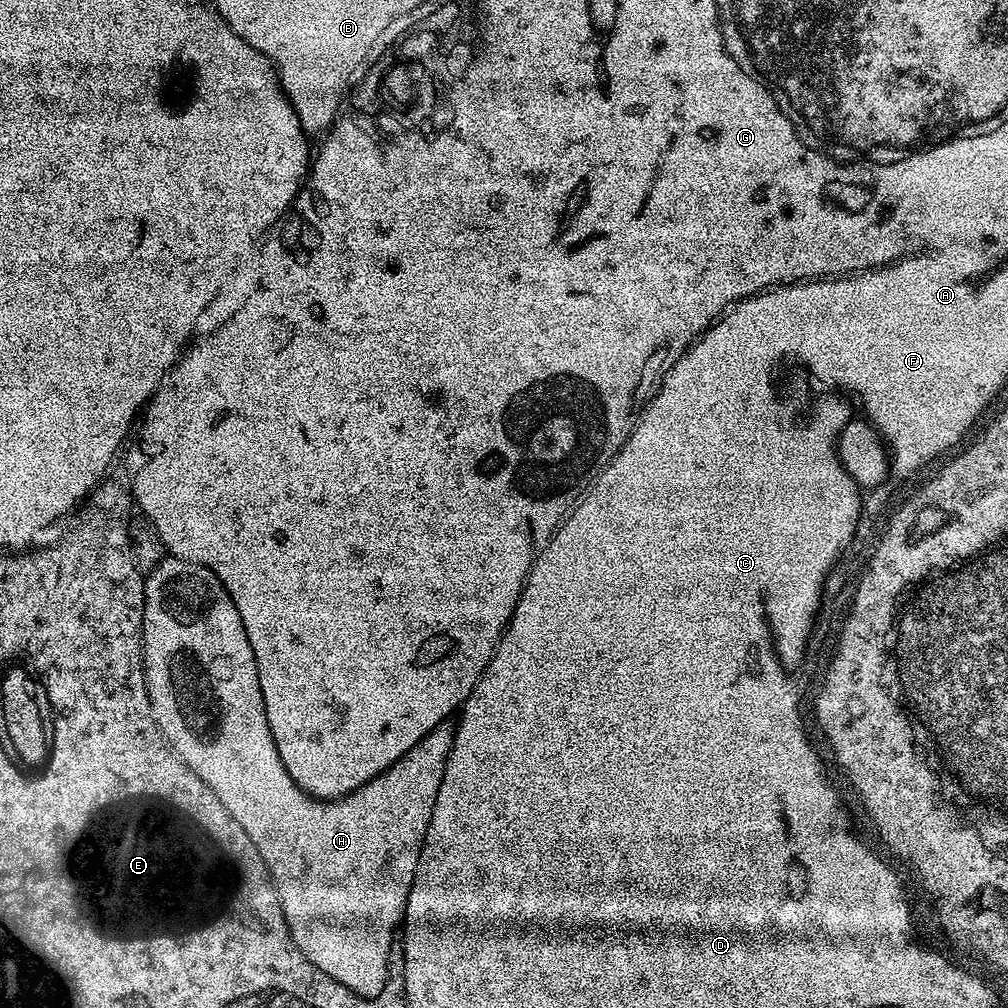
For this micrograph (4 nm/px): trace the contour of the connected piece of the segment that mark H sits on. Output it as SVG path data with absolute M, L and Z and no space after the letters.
M171 554L165 555L161 560L157 560L156 564L153 565L147 575L144 576L144 630L142 635L144 638L144 677L146 678L148 697L150 698L150 706L152 707L154 718L156 719L156 725L160 728L160 732L164 736L164 739L167 740L169 748L179 756L180 761L183 762L183 764L190 766L190 770L194 770L194 774L198 774L198 778L202 778L202 782L206 782L206 786L210 786L210 790L214 790L214 794L222 802L222 806L226 806L228 813L235 818L237 829L243 832L244 835L249 836L254 842L258 854L262 854L264 864L268 868L269 874L272 875L272 883L276 886L276 893L280 896L280 905L284 911L284 917L288 923L288 929L292 935L292 940L298 946L298 950L302 950L304 957L314 966L318 966L318 970L322 970L322 974L334 978L334 982L346 986L354 994L358 994L365 998L377 996L378 993L384 989L384 985L387 984L390 975L390 963L388 964L388 959L392 956L392 939L394 939L395 936L397 939L398 929L401 927L404 918L406 902L410 898L410 886L414 882L414 874L418 870L418 862L420 861L420 855L424 849L424 839L428 833L430 818L434 814L434 802L438 798L438 790L442 786L442 778L446 774L446 762L448 761L448 755L452 749L452 737L454 735L453 725L445 722L439 724L434 730L430 730L430 734L426 734L426 738L422 738L422 742L418 742L418 746L414 746L401 760L391 764L391 766L389 766L382 774L378 774L373 780L366 782L361 788L351 792L349 796L342 796L338 800L317 800L316 797L309 796L307 792L303 792L303 790L295 784L290 778L290 774L286 770L282 758L278 754L278 746L274 742L274 734L271 733L270 722L266 716L266 706L264 705L264 699L262 698L262 686L258 680L258 666L254 662L254 650L250 650L250 638L246 638L246 626L242 626L242 618L238 614L238 606L234 606L234 602L230 598L226 586L209 570L209 568L202 566L201 564L195 564L192 560L183 560L178 556L173 556Z

